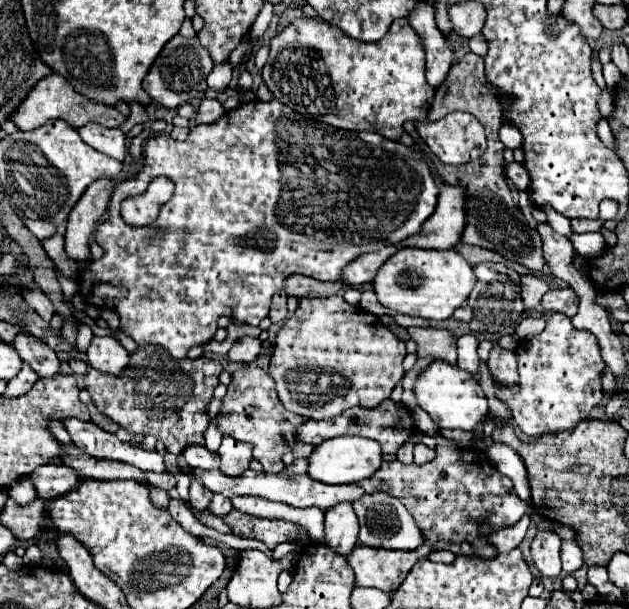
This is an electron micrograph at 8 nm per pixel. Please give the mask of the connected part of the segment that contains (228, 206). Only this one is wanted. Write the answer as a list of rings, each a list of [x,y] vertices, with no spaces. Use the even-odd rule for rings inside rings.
[[[272,98],[270,102],[252,100],[252,102],[246,102],[246,104],[240,104],[236,110],[226,112],[220,120],[216,120],[212,124],[192,126],[190,134],[184,142],[172,140],[170,136],[154,136],[146,142],[144,168],[138,174],[134,174],[134,176],[130,176],[130,178],[126,178],[118,184],[118,188],[114,190],[114,196],[110,200],[108,220],[98,224],[98,244],[106,250],[106,254],[100,260],[90,260],[86,264],[86,268],[78,270],[78,278],[76,278],[78,280],[78,294],[90,306],[116,310],[118,316],[120,316],[122,332],[128,334],[136,344],[140,344],[140,346],[146,346],[146,344],[162,346],[174,358],[182,360],[182,358],[186,358],[188,348],[192,348],[196,344],[202,346],[202,344],[212,340],[212,336],[218,328],[218,318],[220,316],[228,316],[232,320],[240,320],[244,324],[258,326],[260,320],[268,316],[272,294],[276,290],[284,288],[286,276],[302,274],[302,276],[310,276],[310,278],[324,280],[324,282],[326,280],[338,282],[340,276],[342,276],[344,266],[348,266],[354,258],[358,258],[366,252],[380,250],[384,246],[394,246],[394,244],[418,234],[418,228],[422,228],[424,220],[432,216],[432,212],[436,208],[436,198],[438,198],[438,186],[434,186],[432,172],[430,172],[428,164],[424,162],[424,158],[418,150],[402,146],[400,142],[388,140],[388,138],[384,138],[376,132],[348,132],[348,130],[338,130],[338,128],[328,126],[328,124],[318,124],[318,122],[314,122],[310,118],[304,118],[302,114],[290,110],[288,106],[278,102],[276,98]],[[156,176],[166,176],[174,182],[172,198],[166,204],[160,206],[160,214],[154,220],[154,224],[144,226],[144,228],[128,226],[120,216],[122,200],[126,200],[130,196],[136,196],[136,194],[144,194],[148,184]]]

